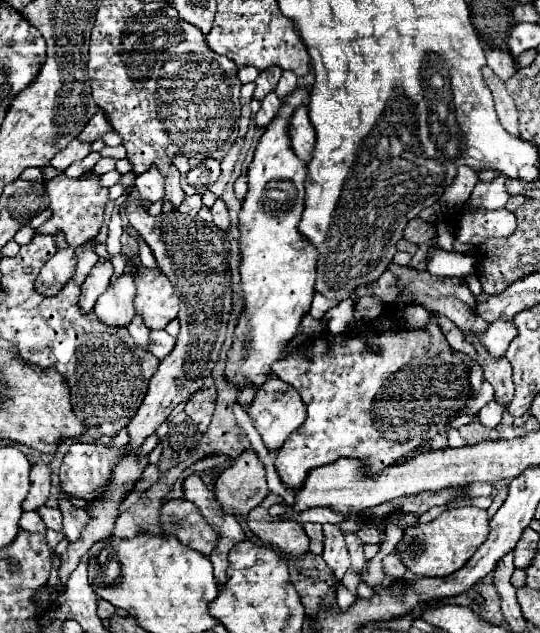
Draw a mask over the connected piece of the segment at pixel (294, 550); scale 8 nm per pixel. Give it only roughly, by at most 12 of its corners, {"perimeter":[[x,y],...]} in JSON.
{"perimeter":[[281,496],[247,514],[259,540],[289,556],[303,556],[309,538],[299,522],[269,516]]}

